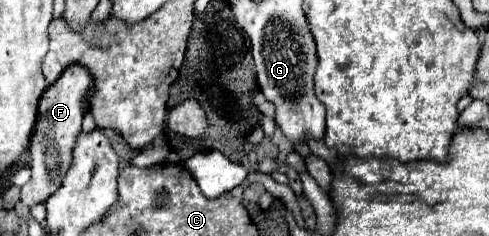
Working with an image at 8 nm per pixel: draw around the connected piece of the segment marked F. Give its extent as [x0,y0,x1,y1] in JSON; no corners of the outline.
[21,66,91,208]

